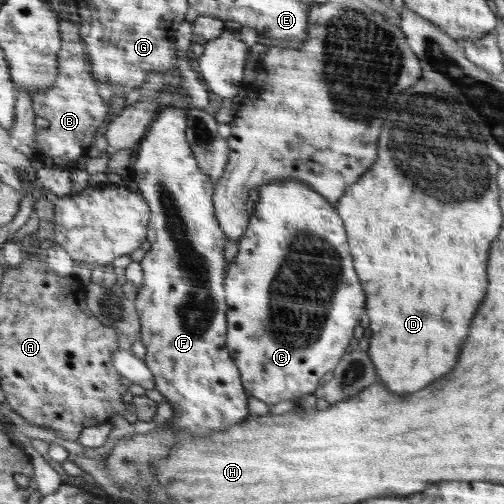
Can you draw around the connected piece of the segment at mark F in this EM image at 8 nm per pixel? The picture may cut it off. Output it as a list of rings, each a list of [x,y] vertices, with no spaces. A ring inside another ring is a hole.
[[[172,106],[164,108],[158,112],[156,118],[149,126],[149,130],[138,144],[137,154],[132,166],[132,177],[138,186],[138,190],[142,193],[142,196],[145,197],[145,201],[148,203],[151,212],[147,226],[147,241],[150,242],[151,247],[146,251],[146,256],[144,256],[144,259],[140,262],[144,275],[144,284],[142,288],[138,290],[136,299],[134,300],[134,306],[141,322],[140,339],[147,350],[143,361],[148,365],[150,371],[152,371],[152,375],[154,375],[154,388],[166,397],[166,402],[170,404],[174,411],[173,417],[171,417],[166,424],[172,425],[172,428],[176,430],[188,429],[188,431],[192,431],[194,434],[198,435],[198,432],[204,432],[204,434],[206,434],[208,430],[222,430],[224,426],[242,423],[249,414],[248,392],[244,390],[244,385],[242,385],[240,380],[238,367],[236,366],[236,363],[234,363],[234,359],[230,357],[230,351],[226,346],[226,312],[228,304],[225,301],[224,290],[224,267],[226,266],[224,250],[228,240],[226,239],[226,236],[224,236],[224,232],[222,232],[218,220],[216,220],[213,207],[214,189],[212,182],[209,181],[208,176],[206,176],[200,169],[200,166],[198,166],[194,153],[186,140],[186,127],[187,112],[185,109]]]

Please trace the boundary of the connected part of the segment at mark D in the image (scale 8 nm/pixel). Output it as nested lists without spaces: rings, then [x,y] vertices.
[[[418,80],[412,88],[402,92],[398,102],[392,106],[377,142],[378,157],[370,165],[370,168],[365,173],[362,173],[360,179],[344,191],[344,195],[338,199],[338,204],[335,208],[340,218],[344,220],[350,252],[354,256],[354,268],[356,268],[356,274],[360,276],[362,288],[366,292],[366,316],[370,318],[370,328],[372,328],[370,352],[367,353],[370,354],[370,359],[372,359],[374,367],[378,370],[378,378],[392,392],[398,392],[398,394],[400,392],[416,392],[416,390],[428,386],[432,380],[436,380],[436,378],[440,378],[440,376],[444,376],[446,372],[452,370],[452,366],[456,362],[456,354],[458,354],[458,350],[460,350],[460,346],[462,346],[462,342],[464,342],[464,338],[468,334],[470,320],[472,320],[472,316],[474,316],[476,308],[480,306],[480,302],[484,298],[484,292],[486,292],[486,260],[488,260],[490,245],[498,237],[498,233],[502,228],[503,214],[499,205],[500,190],[495,179],[498,166],[488,155],[484,140],[480,142],[476,138],[482,140],[480,131],[470,119],[470,116],[466,116],[466,112],[458,104],[458,100],[450,98],[448,94],[444,94],[440,90],[428,92],[428,82]]]

